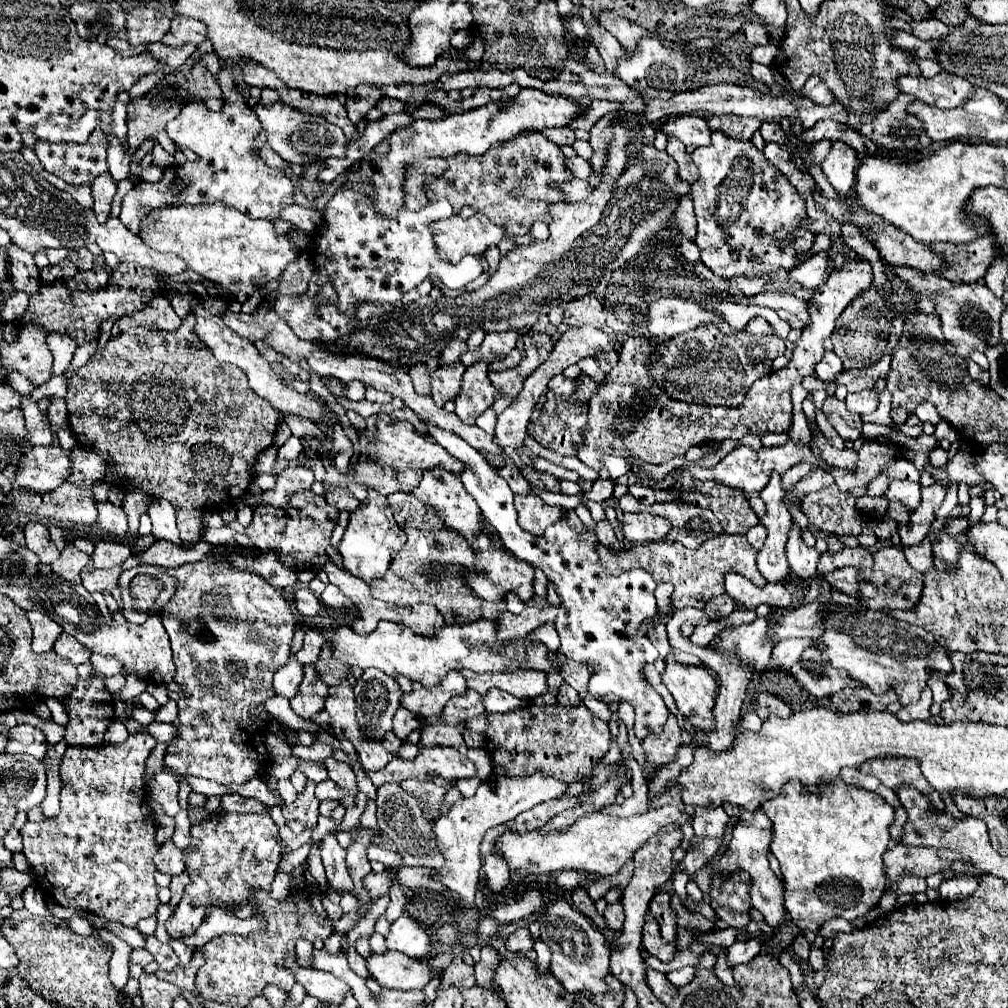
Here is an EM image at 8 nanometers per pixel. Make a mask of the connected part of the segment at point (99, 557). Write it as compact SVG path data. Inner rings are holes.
M111 536L101 538L95 544L95 552L93 552L93 566L95 568L113 568L121 562L125 562L131 556L131 548L123 542L117 542Z

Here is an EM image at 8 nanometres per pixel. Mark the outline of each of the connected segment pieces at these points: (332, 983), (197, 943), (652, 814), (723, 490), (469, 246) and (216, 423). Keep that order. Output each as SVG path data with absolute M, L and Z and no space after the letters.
M283 960L283 964L291 964L291 970L295 970L297 982L301 982L309 996L315 996L323 1002L335 1002L343 1004L345 994L351 992L351 986L343 980L335 978L331 972L315 970L315 968L301 968L295 960Z
M211 904L207 908L207 914L205 914L205 920L203 924L195 930L193 936L187 936L183 942L191 948L191 950L199 950L207 940L215 938L215 936L221 936L221 934L247 934L247 932L253 932L253 930L259 930L261 924L257 918L237 918L237 916L231 916L225 908L217 906L217 904Z
M661 806L661 808L649 808L645 814L635 814L629 818L609 816L603 812L595 812L591 816L579 818L573 826L567 830L553 830L545 836L539 836L537 830L527 832L525 836L517 836L515 832L505 832L497 838L497 852L501 852L511 872L521 868L531 874L549 874L555 870L587 870L597 876L613 876L617 874L627 860L635 856L637 850L645 846L645 842L657 832L661 832L667 826L685 826L689 822L687 812L679 812L675 806Z
M675 468L673 476L675 476L675 486L671 486L671 490L679 494L677 500L683 504L695 504L699 508L709 508L717 516L717 520L721 522L721 526L727 534L747 534L749 528L759 524L757 514L753 512L753 508L749 506L749 500L745 498L745 494L741 490L729 488L729 486L713 482L713 480L701 482L701 480L693 478L689 468Z
M477 212L471 218L461 218L459 214L455 214L447 220L435 222L435 228L431 230L435 232L435 244L439 244L443 256L447 256L447 260L453 262L459 262L467 254L483 254L485 248L497 246L503 238L509 238L515 248L529 246L535 242L531 234L507 234L501 226L491 224L491 220L481 212Z
M187 316L185 320L183 320L183 324L181 324L181 328L177 328L177 330L171 330L171 332L165 332L165 330L153 330L153 328L145 328L145 326L135 326L135 328L129 328L127 332L121 332L121 334L117 334L117 336L113 336L109 342L107 342L107 346L101 350L101 354L95 354L95 356L91 356L89 358L89 362L79 370L79 372L75 372L71 378L69 378L69 390L67 390L67 396L65 396L65 402L67 402L67 410L69 410L69 424L71 424L71 428L73 428L73 432L75 432L75 438L81 442L81 444L85 444L83 448L87 448L87 450L95 450L95 452L99 452L101 456L111 456L113 460L115 460L115 464L119 464L121 468L123 468L123 472L125 472L125 476L127 476L127 480L123 482L125 486L121 486L121 488L127 488L127 486L137 486L137 488L145 488L147 492L151 492L155 498L165 498L165 500L169 500L175 508L177 508L177 528L179 528L179 532L181 532L181 540L183 540L183 546L185 548L189 548L189 544L191 544L191 540L193 542L197 542L199 538L201 538L201 530L203 530L203 526L201 526L201 510L205 510L205 508L219 508L221 504L227 504L227 506L233 506L235 504L235 500L239 498L239 496L243 496L245 492L247 492L247 488L249 488L249 484L251 484L251 480L253 480L253 466L255 466L255 458L265 450L265 448L269 448L271 444L273 444L273 438L275 438L275 430L277 430L277 424L279 424L279 414L271 408L271 404L269 404L269 400L265 400L265 398L261 398L261 396L257 396L253 390L249 390L249 384L247 384L247 376L243 374L243 370L239 370L237 366L229 366L229 364L219 364L217 360L215 360L215 356L213 356L213 352L209 350L209 346L207 344L203 344L201 340L199 340L199 336L195 334L195 316Z

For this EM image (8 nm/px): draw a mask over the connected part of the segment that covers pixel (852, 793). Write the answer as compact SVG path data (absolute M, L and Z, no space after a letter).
M789 780L777 798L763 802L763 810L773 822L771 852L779 860L785 880L785 908L801 930L817 932L823 922L833 918L845 918L851 922L877 906L879 898L887 890L883 854L891 840L889 826L895 820L895 808L891 804L887 804L879 794L849 786L843 780L819 784L815 792L807 790L799 780Z

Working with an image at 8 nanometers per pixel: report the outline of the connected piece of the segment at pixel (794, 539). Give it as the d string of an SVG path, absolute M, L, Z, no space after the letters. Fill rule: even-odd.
M793 520L791 530L789 530L789 540L787 540L787 560L791 574L797 576L799 580L807 582L817 574L817 562L819 562L819 552L811 546L805 544L803 540L803 528Z

